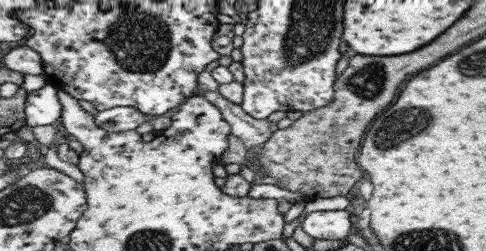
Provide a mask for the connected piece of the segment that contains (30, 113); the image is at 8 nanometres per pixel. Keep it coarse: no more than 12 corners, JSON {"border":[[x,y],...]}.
{"border":[[44,84],[25,96],[25,125],[56,124],[57,89]]}

